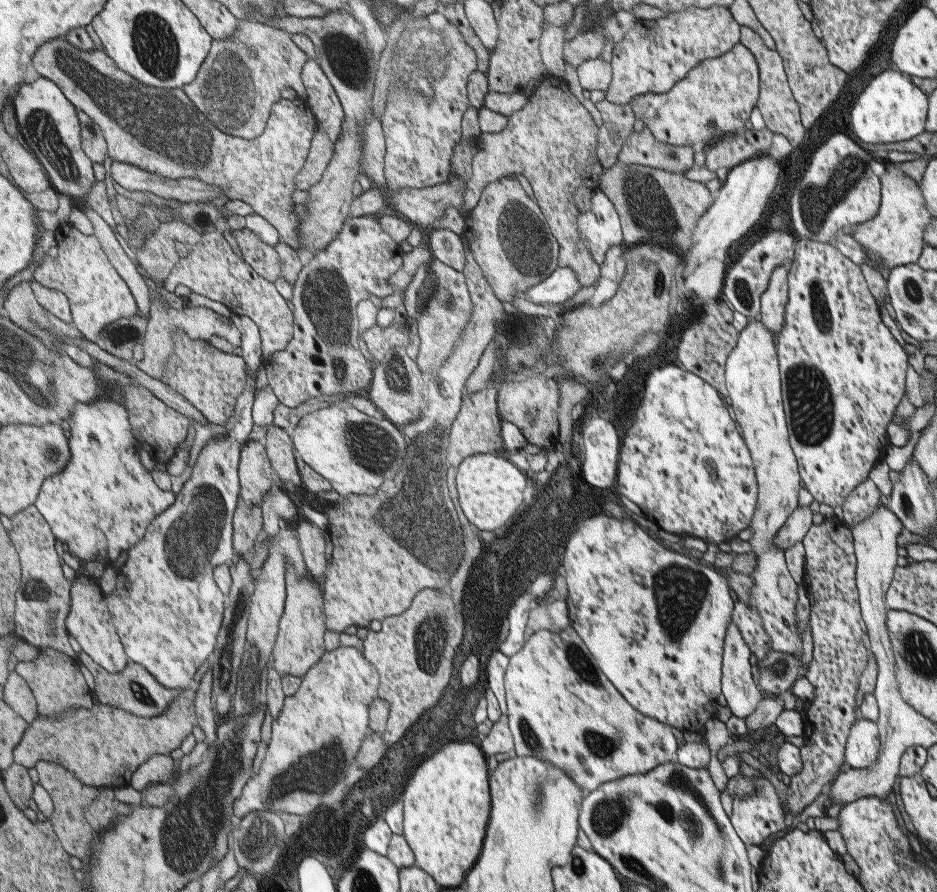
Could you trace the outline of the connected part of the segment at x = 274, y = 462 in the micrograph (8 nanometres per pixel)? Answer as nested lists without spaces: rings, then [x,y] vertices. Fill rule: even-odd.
[[[271,424],[267,427],[264,444],[268,450],[271,470],[274,470],[282,481],[291,482],[297,487],[303,486],[291,432]]]

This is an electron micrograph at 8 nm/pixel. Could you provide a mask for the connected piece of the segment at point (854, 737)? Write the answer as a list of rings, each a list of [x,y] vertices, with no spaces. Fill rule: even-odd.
[[[857,719],[851,725],[845,742],[844,760],[850,768],[865,768],[877,758],[878,728],[870,720]]]

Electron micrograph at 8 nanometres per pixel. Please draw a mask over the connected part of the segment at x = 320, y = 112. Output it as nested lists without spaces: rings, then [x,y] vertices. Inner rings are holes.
[[[312,59],[302,71],[307,89],[307,102],[316,114],[319,128],[325,128],[329,138],[336,143],[344,132],[346,112],[333,83],[317,60]]]

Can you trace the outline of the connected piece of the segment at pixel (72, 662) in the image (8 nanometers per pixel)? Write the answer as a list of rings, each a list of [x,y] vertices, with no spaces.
[[[49,647],[39,649],[34,661],[19,661],[15,670],[29,683],[38,700],[38,714],[58,716],[74,707],[93,708],[97,703],[89,691],[85,676],[81,674],[79,662],[68,654]]]

